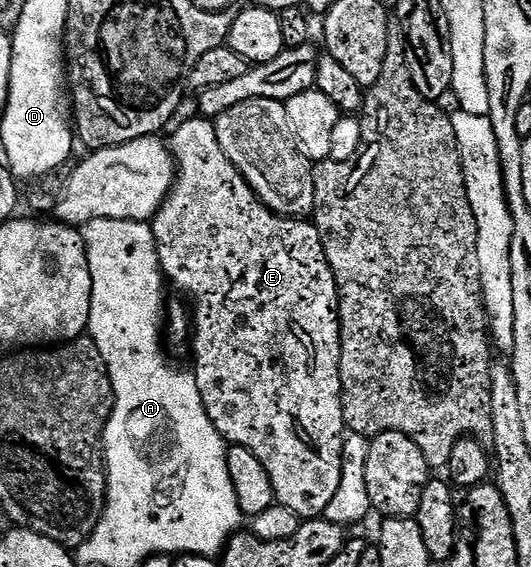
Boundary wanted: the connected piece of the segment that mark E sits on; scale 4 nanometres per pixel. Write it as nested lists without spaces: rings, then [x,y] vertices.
[[[204,117],[196,118],[189,119],[186,123],[178,122],[172,128],[173,140],[170,138],[167,146],[173,152],[173,161],[177,166],[175,182],[169,198],[153,216],[151,226],[164,278],[168,282],[170,279],[183,294],[194,295],[193,303],[197,306],[197,315],[195,311],[195,330],[191,335],[191,348],[193,347],[193,363],[197,366],[195,374],[199,393],[203,397],[207,417],[211,417],[215,429],[226,444],[251,449],[251,453],[259,457],[263,469],[267,469],[267,477],[271,477],[274,500],[280,506],[291,509],[291,513],[298,515],[302,521],[320,519],[324,516],[327,505],[331,505],[331,497],[339,493],[343,445],[347,434],[341,404],[341,318],[337,316],[337,282],[325,256],[323,241],[317,232],[316,223],[304,218],[290,219],[287,215],[275,214],[255,194],[249,182],[239,173],[239,169],[235,169],[227,153],[223,153],[216,126]]]

